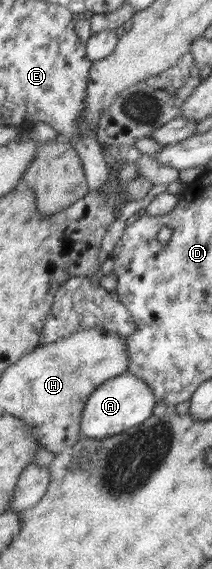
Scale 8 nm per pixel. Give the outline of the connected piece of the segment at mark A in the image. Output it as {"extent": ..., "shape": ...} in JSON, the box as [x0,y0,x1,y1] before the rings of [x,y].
{"extent":[81,372,156,439],"shape":[[[126,372],[105,383],[94,390],[86,401],[81,416],[81,431],[84,436],[91,439],[104,439],[120,434],[127,428],[142,424],[153,414],[156,405],[155,395],[142,380]]]}

